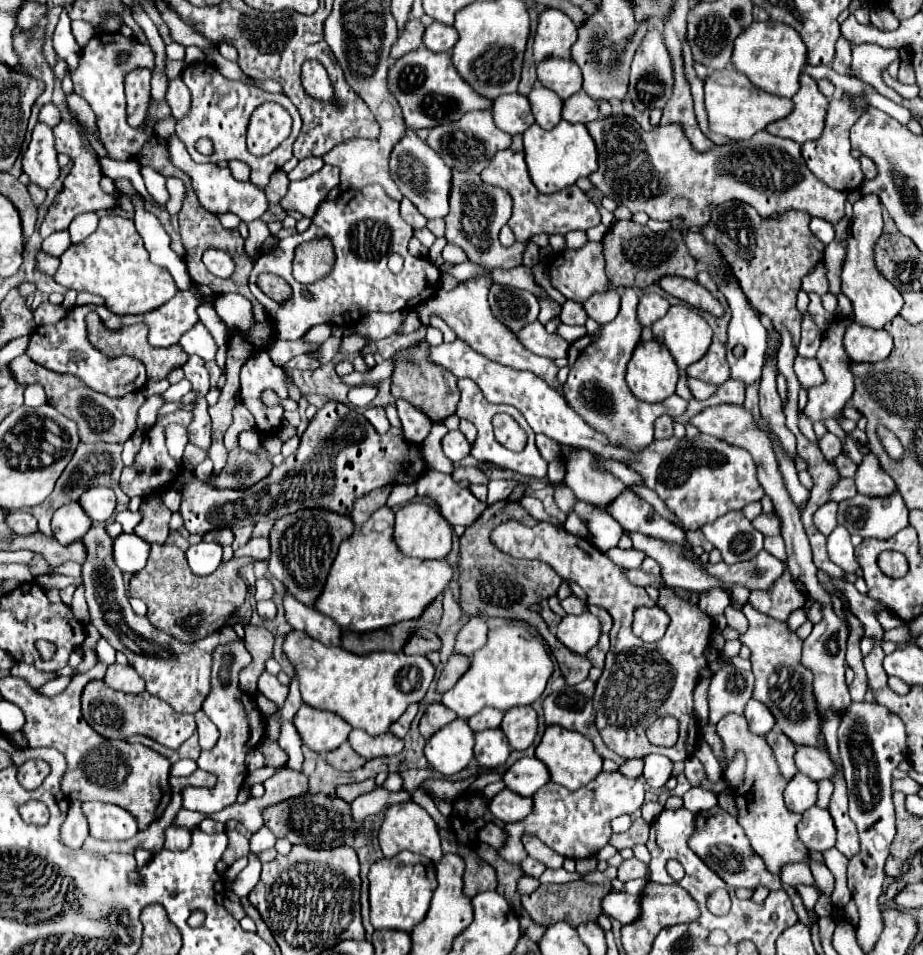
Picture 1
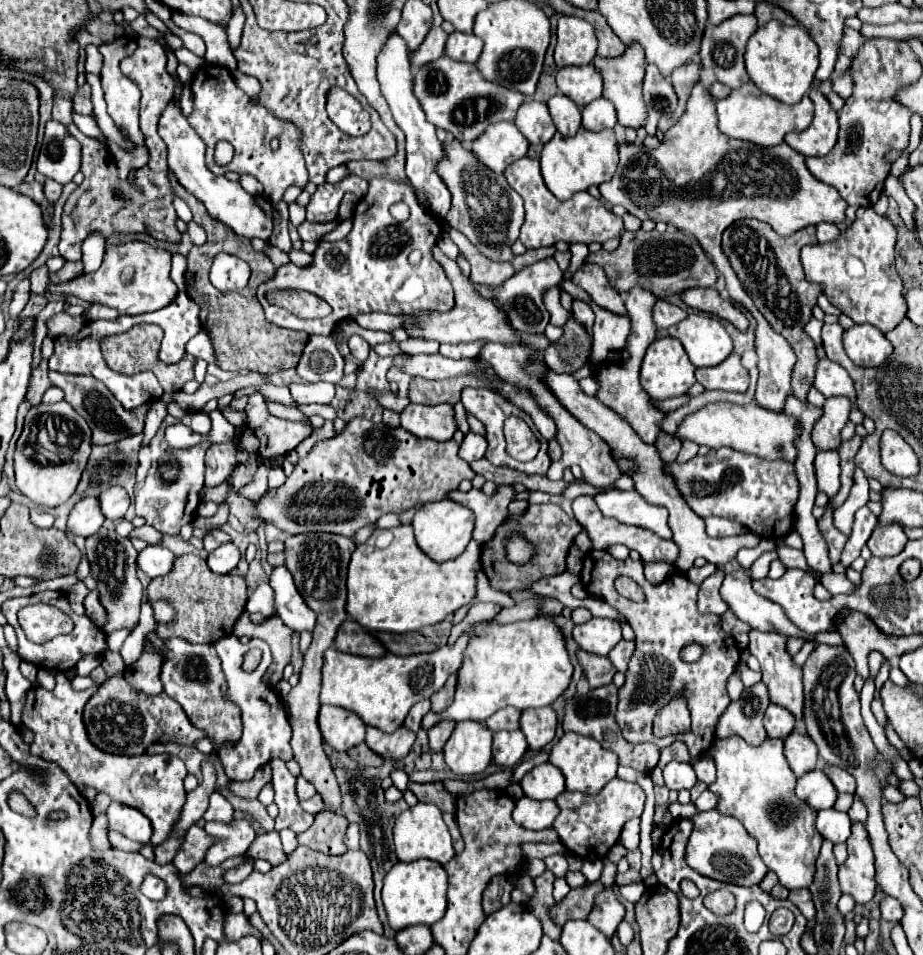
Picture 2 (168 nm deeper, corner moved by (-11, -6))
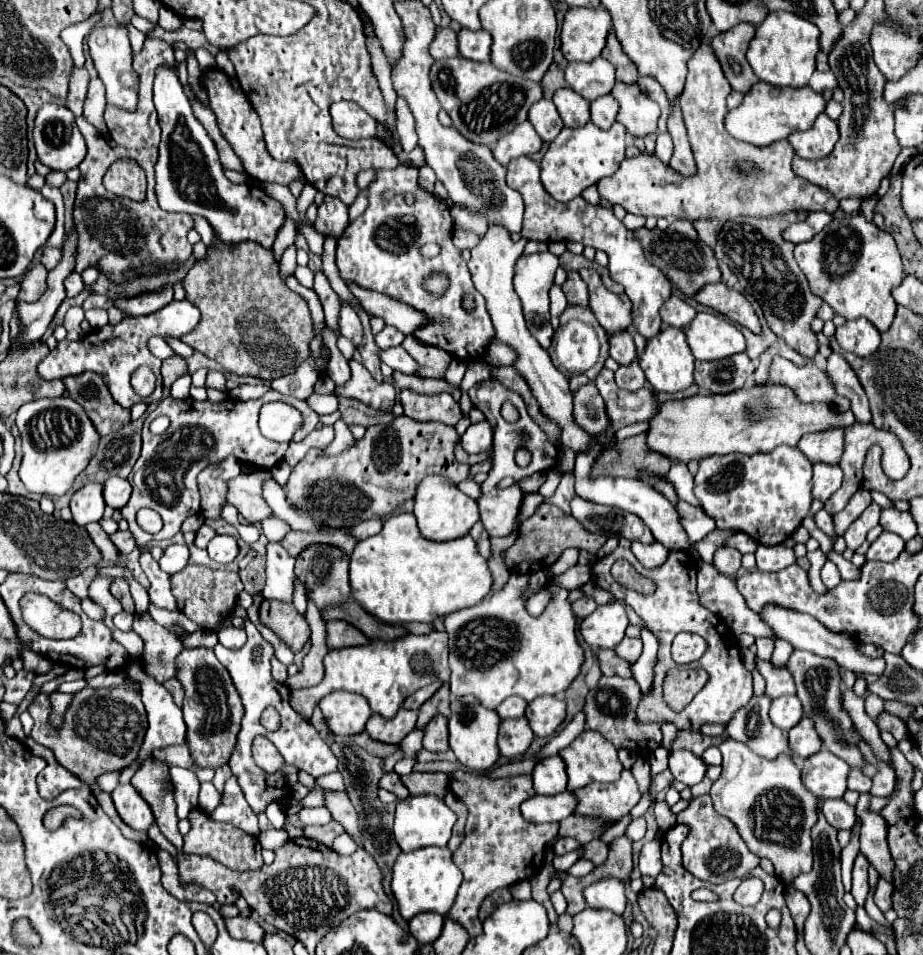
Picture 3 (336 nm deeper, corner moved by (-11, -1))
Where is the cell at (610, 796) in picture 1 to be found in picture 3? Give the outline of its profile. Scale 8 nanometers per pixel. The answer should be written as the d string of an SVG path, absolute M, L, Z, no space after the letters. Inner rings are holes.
M624 771L620 781L590 783L574 793L578 797L576 813L598 815L612 823L628 815L630 809L640 801L640 791L630 771Z

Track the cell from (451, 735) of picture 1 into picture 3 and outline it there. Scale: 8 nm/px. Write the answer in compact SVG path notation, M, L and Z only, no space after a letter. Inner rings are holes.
M474 695L466 697L454 697L450 703L450 719L448 719L448 729L450 729L450 749L456 753L458 761L472 769L472 771L488 771L500 757L498 749L498 725L500 717L496 715L494 709L484 707Z

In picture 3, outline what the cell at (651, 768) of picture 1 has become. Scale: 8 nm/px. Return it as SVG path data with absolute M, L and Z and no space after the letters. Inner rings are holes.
M674 749L670 753L670 771L674 779L686 783L688 787L700 783L706 775L706 769L708 765L704 763L704 759L688 749Z

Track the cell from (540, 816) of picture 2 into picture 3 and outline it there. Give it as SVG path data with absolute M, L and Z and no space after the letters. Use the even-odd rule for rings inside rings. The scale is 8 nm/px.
M562 791L554 797L534 795L532 799L522 803L522 815L526 821L532 823L552 823L562 821L574 815L576 809L576 795L572 791Z

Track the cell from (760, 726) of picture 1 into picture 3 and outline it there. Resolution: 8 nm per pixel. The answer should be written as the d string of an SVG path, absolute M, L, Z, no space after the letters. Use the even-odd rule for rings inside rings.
M782 695L772 701L770 719L782 731L790 731L802 719L802 703L796 695Z

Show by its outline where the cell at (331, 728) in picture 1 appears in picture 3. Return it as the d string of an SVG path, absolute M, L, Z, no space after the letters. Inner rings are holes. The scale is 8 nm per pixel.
M332 691L320 701L320 709L328 727L336 735L358 735L364 731L368 717L372 715L368 701L358 693Z

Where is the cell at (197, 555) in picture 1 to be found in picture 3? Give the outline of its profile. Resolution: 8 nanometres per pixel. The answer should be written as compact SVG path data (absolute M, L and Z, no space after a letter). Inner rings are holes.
M216 535L210 543L208 543L208 555L220 563L226 565L230 561L236 559L238 555L238 543L232 535Z

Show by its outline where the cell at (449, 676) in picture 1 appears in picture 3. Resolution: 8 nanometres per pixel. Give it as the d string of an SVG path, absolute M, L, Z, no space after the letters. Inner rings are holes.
M444 683L418 711L418 729L424 729L428 725L428 721L434 717L434 715L448 715L450 713L450 687L448 683Z

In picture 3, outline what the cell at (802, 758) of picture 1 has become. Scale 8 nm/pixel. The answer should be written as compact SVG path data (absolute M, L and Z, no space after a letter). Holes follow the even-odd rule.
M854 767L850 771L850 775L848 775L848 789L858 791L858 793L868 793L870 787L872 787L872 779L866 777L866 775L862 775L862 771Z

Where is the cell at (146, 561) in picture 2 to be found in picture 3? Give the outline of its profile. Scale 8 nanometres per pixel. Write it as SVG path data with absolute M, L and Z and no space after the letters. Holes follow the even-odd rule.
M168 545L158 563L160 563L162 571L174 575L188 565L188 559L190 559L190 551L186 545Z

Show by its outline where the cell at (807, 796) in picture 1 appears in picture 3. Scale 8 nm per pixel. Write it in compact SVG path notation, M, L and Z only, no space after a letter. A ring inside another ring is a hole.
M820 749L816 755L802 763L802 783L818 797L838 799L846 793L850 765L832 755L828 749Z

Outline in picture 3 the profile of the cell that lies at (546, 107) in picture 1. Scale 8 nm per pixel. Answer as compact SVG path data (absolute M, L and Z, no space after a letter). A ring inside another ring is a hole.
M570 87L558 89L554 93L554 105L566 127L584 127L590 121L590 103Z

